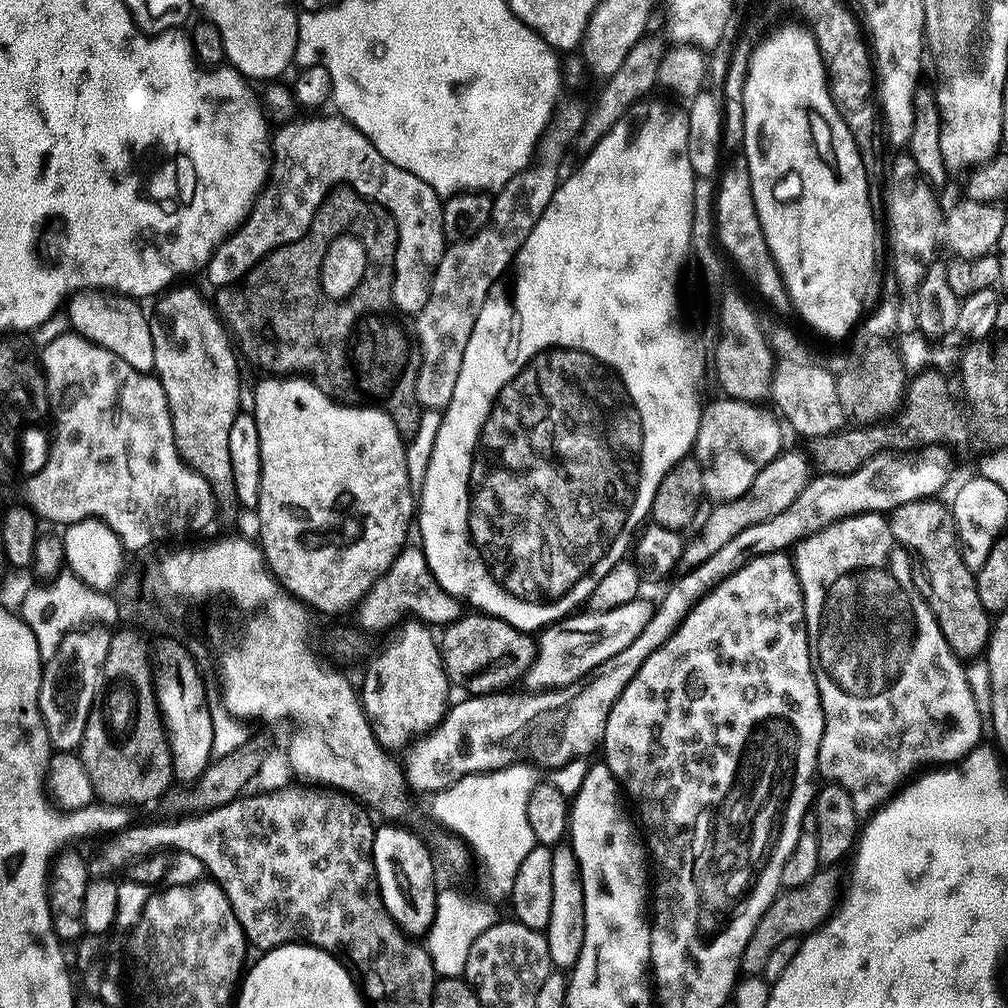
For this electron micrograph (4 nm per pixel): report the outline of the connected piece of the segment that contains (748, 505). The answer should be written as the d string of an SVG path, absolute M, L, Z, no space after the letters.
M781 451L780 455L774 458L774 462L767 464L758 474L758 478L750 482L750 490L746 490L746 494L717 503L713 507L716 509L705 518L700 533L693 540L689 539L685 543L680 568L687 570L698 567L702 562L706 562L706 558L711 558L717 550L722 550L722 546L726 546L730 538L742 534L742 530L750 526L758 526L760 522L766 522L776 514L782 514L798 498L798 494L802 494L809 479L807 458L800 452Z

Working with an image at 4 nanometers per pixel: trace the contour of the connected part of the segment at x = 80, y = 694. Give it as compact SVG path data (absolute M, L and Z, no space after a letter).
M85 626L71 632L58 646L58 654L44 665L42 686L40 687L40 713L44 718L46 732L56 752L76 752L86 734L86 722L90 718L96 698L100 695L100 685L104 683L106 653L110 651L112 632L104 626Z

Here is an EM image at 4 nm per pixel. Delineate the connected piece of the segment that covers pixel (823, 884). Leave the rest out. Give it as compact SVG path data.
M821 870L810 878L810 882L800 888L793 888L787 894L781 894L758 922L756 933L750 938L746 950L740 959L740 971L745 977L760 976L763 973L770 954L774 954L777 946L782 942L803 938L809 932L816 931L821 924L827 921L838 904L838 888L836 892L836 876L832 870Z

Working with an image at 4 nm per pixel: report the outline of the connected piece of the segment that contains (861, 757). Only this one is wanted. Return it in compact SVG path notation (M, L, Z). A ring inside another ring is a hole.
M863 512L860 516L839 520L795 545L790 552L790 563L802 590L804 621L808 627L808 649L824 711L824 733L816 763L819 775L825 781L842 786L842 790L850 794L856 812L871 814L880 805L891 800L901 785L913 779L921 770L928 770L933 766L956 766L973 755L978 748L976 743L980 740L982 710L976 704L961 661L946 642L934 614L928 609L928 603L920 596L914 583L914 568L910 563L910 557L894 538L889 521L879 512Z

